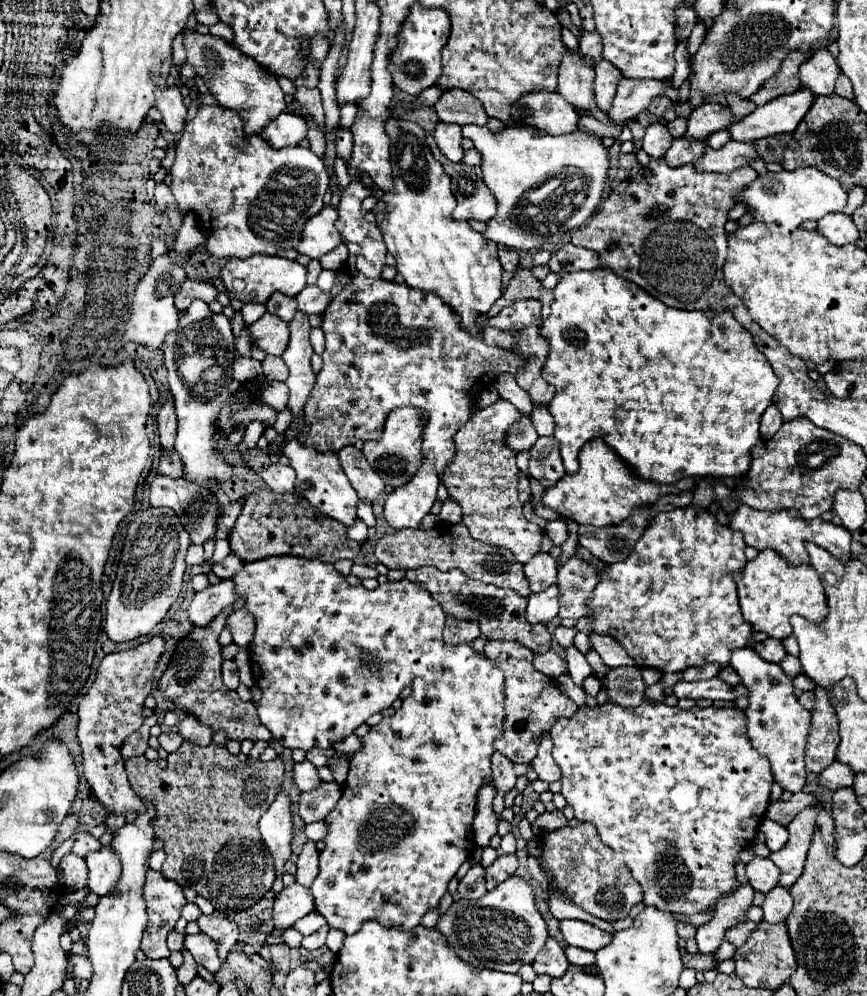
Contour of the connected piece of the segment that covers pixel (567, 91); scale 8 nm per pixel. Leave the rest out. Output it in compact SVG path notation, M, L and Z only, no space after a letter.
M565 52L559 66L559 88L557 92L565 96L575 108L595 108L593 98L593 66L585 64L577 52Z

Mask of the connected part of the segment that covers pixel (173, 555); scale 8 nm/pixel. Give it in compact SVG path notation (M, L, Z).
M147 508L139 512L127 528L127 538L113 582L111 596L105 604L105 634L113 642L129 642L149 634L169 612L179 596L185 572L185 552L189 534L177 514L169 508Z

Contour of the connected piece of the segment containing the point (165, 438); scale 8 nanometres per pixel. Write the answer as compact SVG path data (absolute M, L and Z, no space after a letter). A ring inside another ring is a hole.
M169 398L161 408L157 416L157 426L159 426L159 438L161 438L161 450L167 454L173 452L173 440L177 432L177 416L175 416L175 406L173 398Z

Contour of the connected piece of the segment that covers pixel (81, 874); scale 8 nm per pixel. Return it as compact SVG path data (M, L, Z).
M69 854L61 860L59 864L59 876L61 876L61 884L73 884L75 890L87 886L87 864L83 858Z

